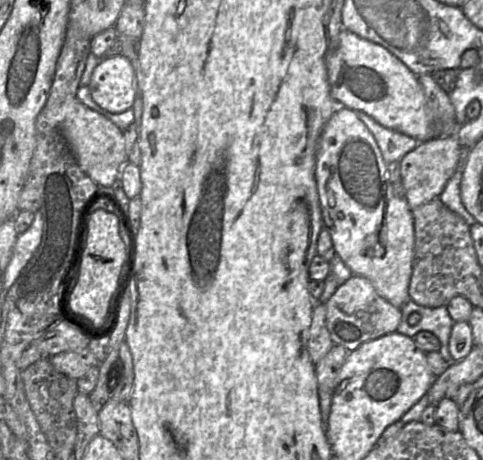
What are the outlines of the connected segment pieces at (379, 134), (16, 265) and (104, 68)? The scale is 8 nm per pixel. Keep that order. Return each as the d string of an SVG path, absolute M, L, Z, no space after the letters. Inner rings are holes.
M356 111L356 113L374 136L387 164L400 161L404 155L412 151L419 143L418 140L411 136L384 127L362 111Z
M38 210L34 213L34 220L30 227L17 237L11 260L2 274L2 283L5 290L10 289L33 256L41 242L42 232L43 218L41 211Z
M120 55L106 57L95 67L87 86L94 102L111 113L131 109L137 77L131 61Z

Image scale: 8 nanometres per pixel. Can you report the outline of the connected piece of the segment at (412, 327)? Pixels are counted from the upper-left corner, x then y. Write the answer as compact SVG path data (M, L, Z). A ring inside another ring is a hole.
M410 299L400 310L402 318L396 332L409 337L414 337L420 331L432 332L441 343L439 353L443 359L449 364L455 362L448 348L452 326L455 322L446 306L425 307Z

